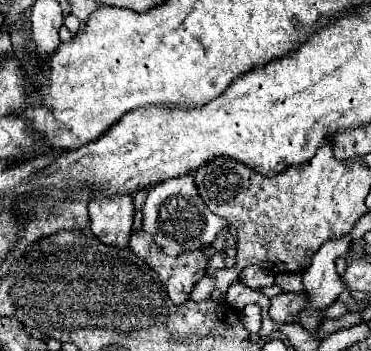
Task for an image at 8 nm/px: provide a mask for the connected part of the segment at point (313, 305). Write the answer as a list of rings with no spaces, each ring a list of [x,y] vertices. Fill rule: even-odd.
[[[349,234],[337,240],[327,240],[313,256],[313,264],[309,266],[309,270],[303,274],[303,286],[309,296],[309,304],[301,312],[301,324],[309,332],[315,332],[319,326],[319,312],[331,306],[341,292],[349,290],[347,284],[343,284],[341,276],[335,272],[335,260],[339,256],[345,256],[351,246],[353,240]]]

